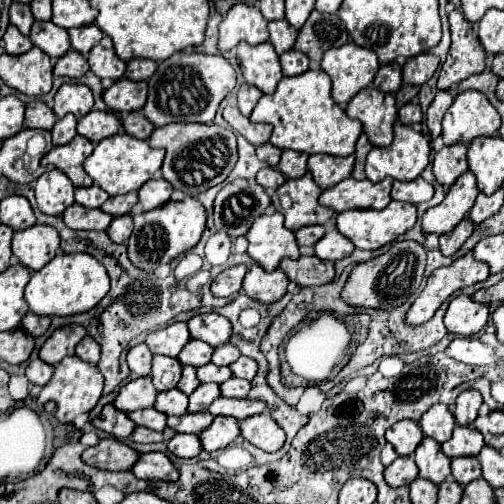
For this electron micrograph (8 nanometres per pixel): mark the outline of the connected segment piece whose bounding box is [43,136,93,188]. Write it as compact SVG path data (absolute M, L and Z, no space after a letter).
M75 136L69 144L51 148L43 156L43 164L53 164L55 168L63 170L69 176L69 180L73 182L73 186L89 188L93 184L93 180L83 170L83 162L91 152L93 152L93 144L83 136Z

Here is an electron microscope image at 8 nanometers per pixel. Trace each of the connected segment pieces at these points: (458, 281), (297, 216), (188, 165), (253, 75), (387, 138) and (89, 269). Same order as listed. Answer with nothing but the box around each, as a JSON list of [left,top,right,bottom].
[[407,254,489,324],[273,172,335,232],[149,122,237,196],[235,42,283,94],[345,86,397,148],[25,254,109,316]]

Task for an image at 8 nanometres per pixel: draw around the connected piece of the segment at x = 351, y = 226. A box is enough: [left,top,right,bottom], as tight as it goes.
[337,202,417,250]

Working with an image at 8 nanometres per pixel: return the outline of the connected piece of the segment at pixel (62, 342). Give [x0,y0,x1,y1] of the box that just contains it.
[39,324,87,364]

